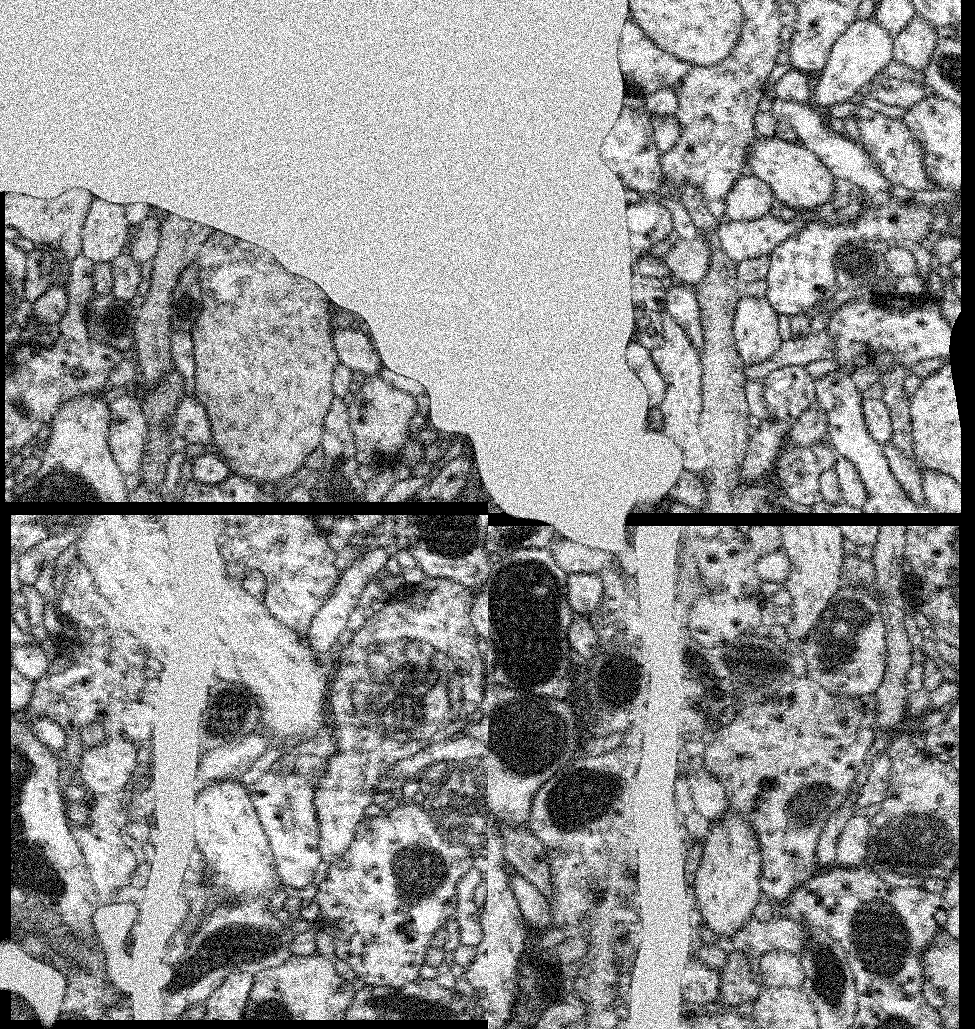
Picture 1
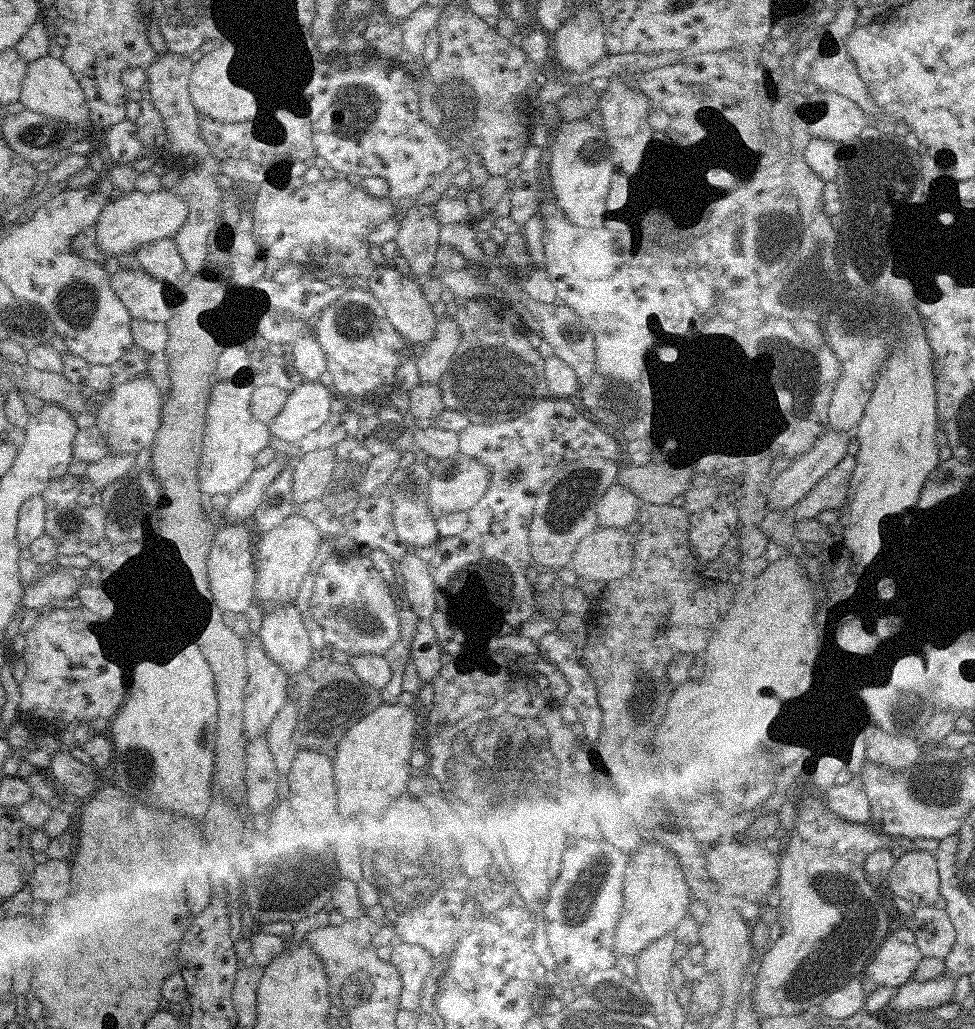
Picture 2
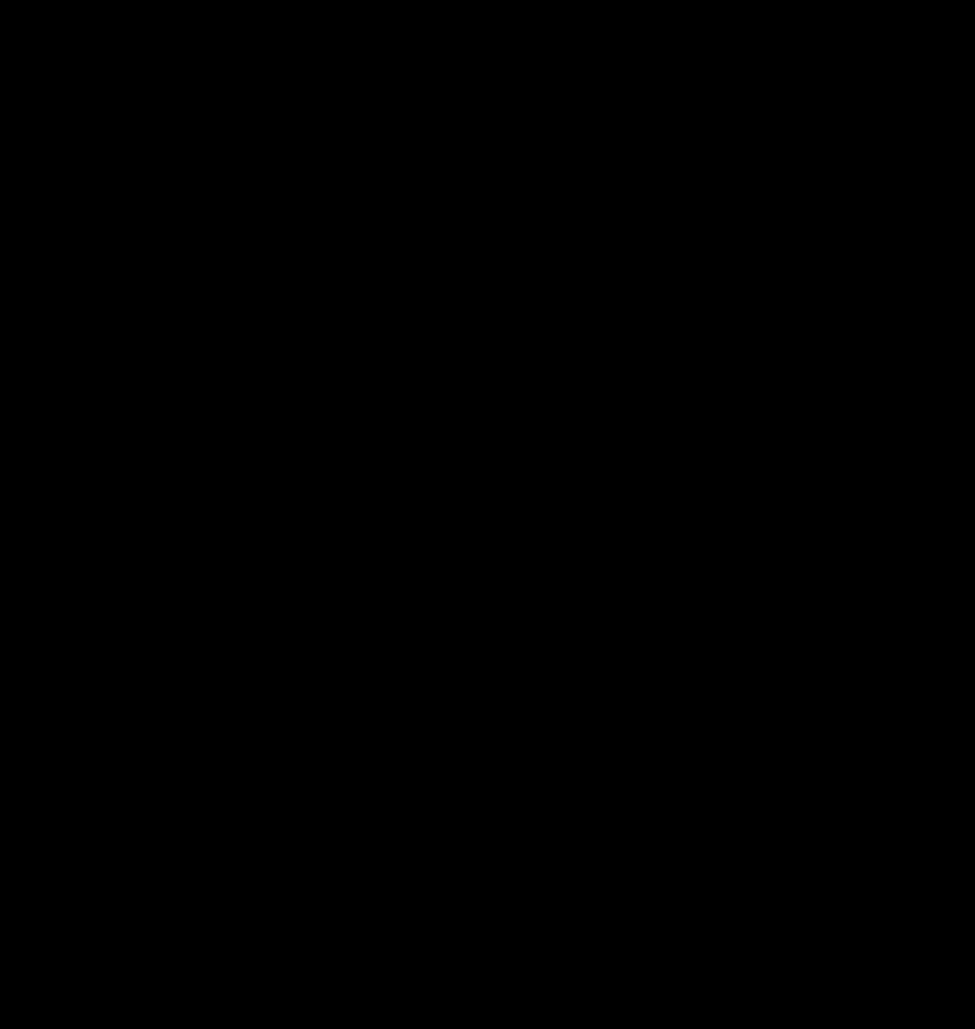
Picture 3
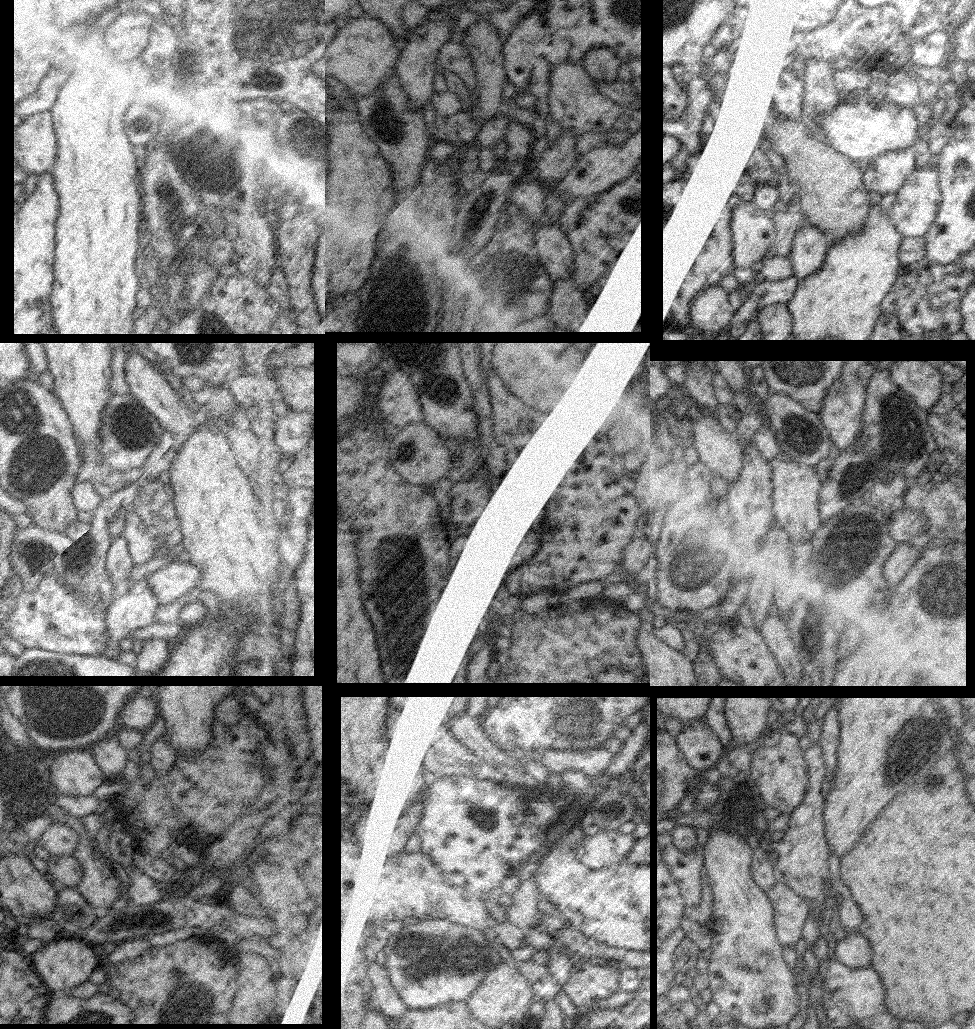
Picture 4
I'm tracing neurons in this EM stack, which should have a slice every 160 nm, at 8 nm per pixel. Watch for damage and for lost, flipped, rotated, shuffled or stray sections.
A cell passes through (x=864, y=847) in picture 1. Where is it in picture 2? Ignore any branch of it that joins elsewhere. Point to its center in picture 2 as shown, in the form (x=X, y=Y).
(x=559, y=381)

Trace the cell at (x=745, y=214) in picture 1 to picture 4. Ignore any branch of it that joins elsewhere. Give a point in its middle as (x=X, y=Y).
(x=887, y=174)

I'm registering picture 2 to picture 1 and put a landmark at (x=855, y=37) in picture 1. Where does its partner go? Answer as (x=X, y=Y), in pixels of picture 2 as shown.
(x=67, y=90)

